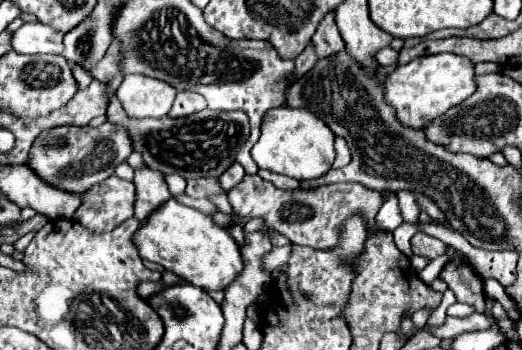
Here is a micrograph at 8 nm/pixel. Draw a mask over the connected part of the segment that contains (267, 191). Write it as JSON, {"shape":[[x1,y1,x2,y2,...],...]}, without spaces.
{"shape":[[245,175,239,185,235,185,229,193,229,203,239,217,259,217,265,221,269,231,285,235,295,245,307,245,313,249,329,249,337,241,335,229,343,219,351,215,351,211,363,213,367,221,371,221,371,233,375,227,375,213,381,207,379,191,371,191,367,187,359,187,359,183,331,183,321,185,317,189,293,189,283,191,273,187,273,183,263,181,259,175]]}

